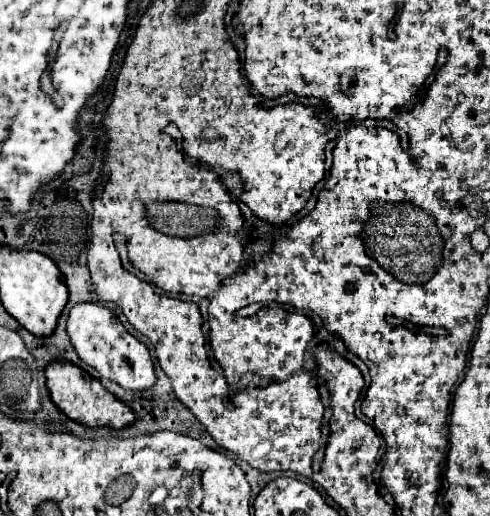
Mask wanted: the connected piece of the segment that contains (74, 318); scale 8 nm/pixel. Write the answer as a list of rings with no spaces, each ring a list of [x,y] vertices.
[[[96,303],[74,305],[74,309],[68,315],[66,331],[78,357],[86,365],[94,367],[102,377],[132,391],[142,391],[154,385],[156,375],[146,345],[140,343],[136,337],[132,337],[108,307]]]

